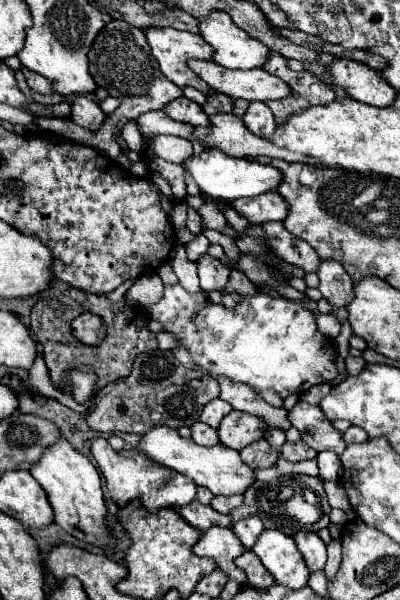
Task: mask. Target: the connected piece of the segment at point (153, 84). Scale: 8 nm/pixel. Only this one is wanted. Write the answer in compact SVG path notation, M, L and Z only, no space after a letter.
M113 19L107 23L101 33L95 37L93 47L87 53L89 57L89 71L97 83L97 87L103 87L109 91L111 97L119 99L119 107L105 117L101 127L97 131L87 131L87 129L73 129L71 119L45 119L41 117L39 127L49 129L53 133L59 133L71 141L79 141L83 145L89 145L103 153L109 159L117 159L121 155L121 147L117 141L117 133L121 133L123 125L131 121L133 117L139 117L141 113L153 111L153 109L163 109L169 101L181 97L181 87L171 83L159 69L157 59L151 55L151 49L145 41L145 33L121 19Z

